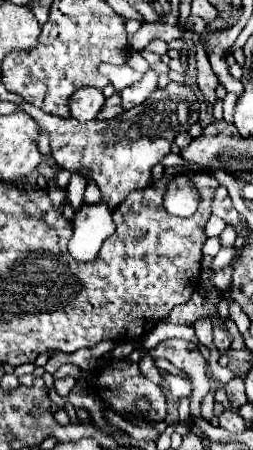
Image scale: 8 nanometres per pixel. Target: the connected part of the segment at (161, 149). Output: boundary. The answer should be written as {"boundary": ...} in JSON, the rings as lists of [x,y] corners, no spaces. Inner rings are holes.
{"boundary":[[[170,81],[166,87],[154,91],[146,103],[124,111],[108,121],[78,121],[74,117],[60,119],[44,113],[28,102],[22,102],[20,108],[32,115],[40,129],[50,135],[50,149],[56,163],[62,169],[80,171],[86,179],[94,179],[102,191],[102,197],[108,199],[110,207],[118,207],[128,193],[144,189],[152,183],[152,167],[170,153],[170,147],[180,131],[188,131],[198,123],[200,105],[198,101],[184,99],[184,83]]]}

